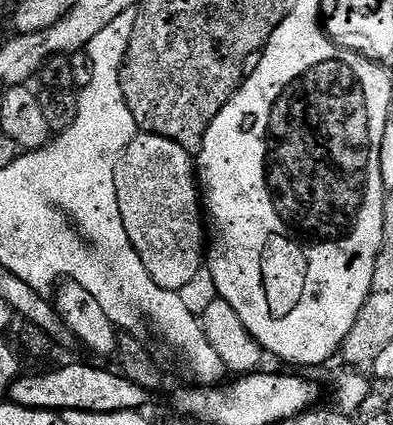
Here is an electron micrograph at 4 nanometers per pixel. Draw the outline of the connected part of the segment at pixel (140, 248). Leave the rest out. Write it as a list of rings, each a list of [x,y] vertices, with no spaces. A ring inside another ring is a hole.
[[[149,134],[135,136],[134,141],[120,154],[120,162],[116,166],[116,198],[120,202],[120,218],[124,218],[124,230],[128,230],[128,238],[132,242],[136,254],[140,254],[140,262],[144,262],[148,274],[152,274],[152,282],[156,282],[156,286],[160,286],[164,290],[178,293],[196,275],[196,270],[204,267],[204,205],[200,199],[200,184],[196,179],[195,157],[188,150],[184,150],[184,146],[180,146],[168,138]]]

